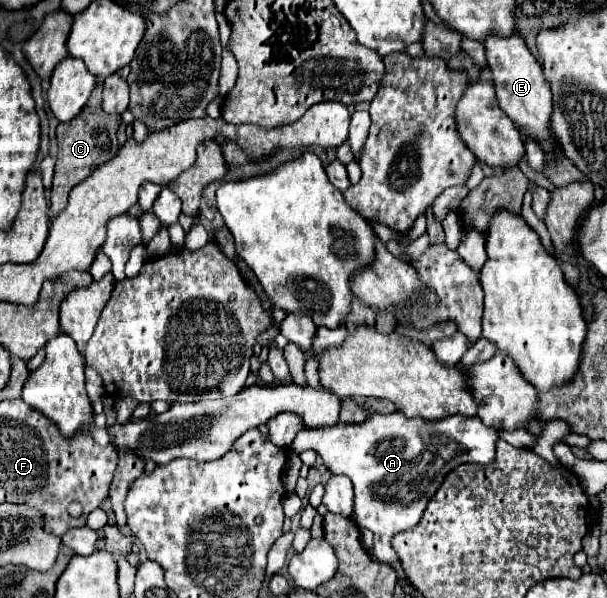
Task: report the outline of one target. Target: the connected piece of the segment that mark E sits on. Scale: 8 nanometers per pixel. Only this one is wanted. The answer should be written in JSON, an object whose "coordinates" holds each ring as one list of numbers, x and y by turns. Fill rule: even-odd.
{"coordinates":[[515,30,515,36,507,36,507,38,499,38,499,36,487,36,485,44,485,56,487,56,487,64,493,72,493,82,495,82,495,90,497,90,497,100,501,110,517,124,517,128,521,128,527,136,537,138,547,156,555,154,555,142,551,136,551,128,549,128,549,116,551,116,551,90,549,84,543,76,543,70,539,66,539,62,535,60,535,56,529,52,529,48,525,46,523,36,519,34,519,30]]}

